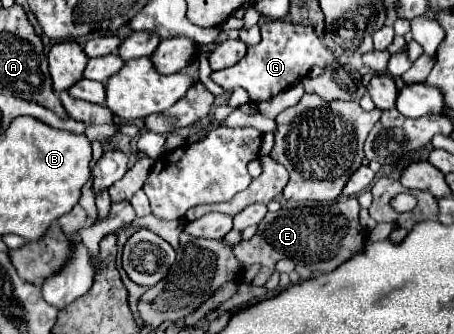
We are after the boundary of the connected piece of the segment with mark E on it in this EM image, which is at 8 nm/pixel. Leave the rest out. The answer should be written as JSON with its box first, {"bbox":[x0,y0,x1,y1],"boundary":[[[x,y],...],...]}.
{"bbox":[233,198,363,286],"boundary":[[[341,198],[339,202],[331,204],[299,204],[293,208],[285,206],[281,212],[269,212],[251,240],[243,240],[241,244],[233,246],[235,256],[243,270],[247,270],[251,264],[263,266],[253,280],[255,286],[265,286],[273,274],[275,262],[281,258],[291,258],[295,264],[317,270],[319,274],[333,272],[359,252],[359,238],[363,232],[357,220],[359,208],[357,198]]]}

